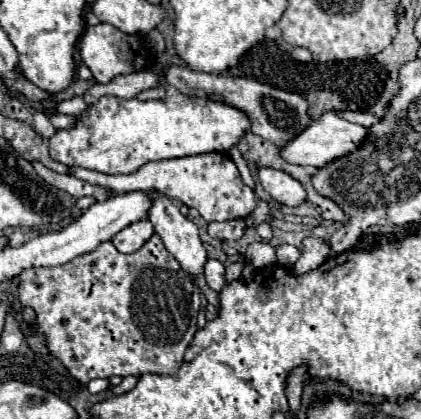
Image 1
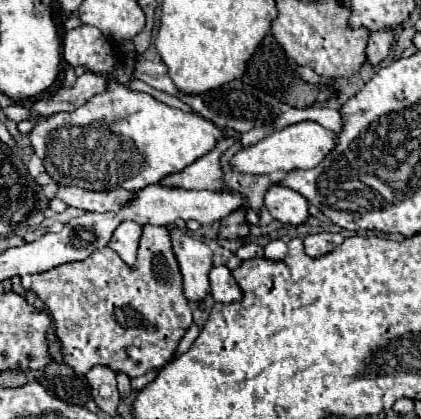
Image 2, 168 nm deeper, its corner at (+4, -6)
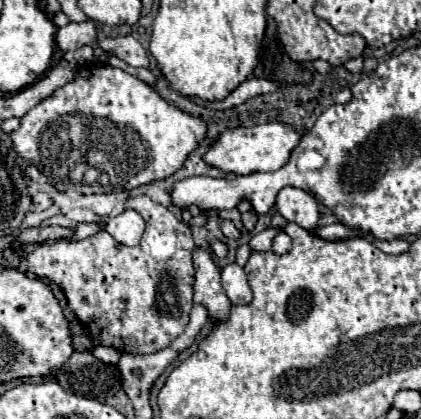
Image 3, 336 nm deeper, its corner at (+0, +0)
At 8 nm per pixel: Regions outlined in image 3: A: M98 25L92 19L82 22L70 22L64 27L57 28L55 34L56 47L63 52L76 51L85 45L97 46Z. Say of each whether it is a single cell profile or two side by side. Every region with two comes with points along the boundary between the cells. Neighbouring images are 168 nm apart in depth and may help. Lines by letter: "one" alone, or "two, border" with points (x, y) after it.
A: one

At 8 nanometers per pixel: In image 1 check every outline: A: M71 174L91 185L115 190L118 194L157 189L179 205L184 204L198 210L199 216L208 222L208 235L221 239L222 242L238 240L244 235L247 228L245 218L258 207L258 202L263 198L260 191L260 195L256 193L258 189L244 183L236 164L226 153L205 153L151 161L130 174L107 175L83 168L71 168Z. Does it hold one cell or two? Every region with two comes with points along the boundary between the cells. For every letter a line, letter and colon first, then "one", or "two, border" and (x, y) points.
A: two, border (244, 218), (226, 220), (208, 222)

